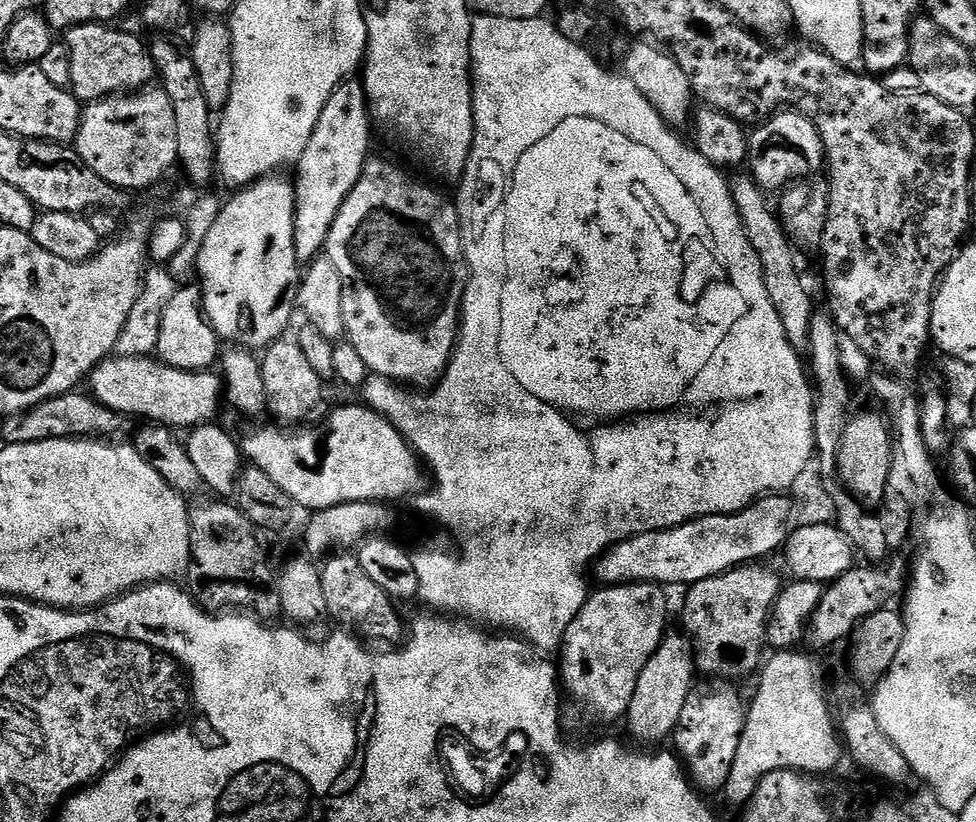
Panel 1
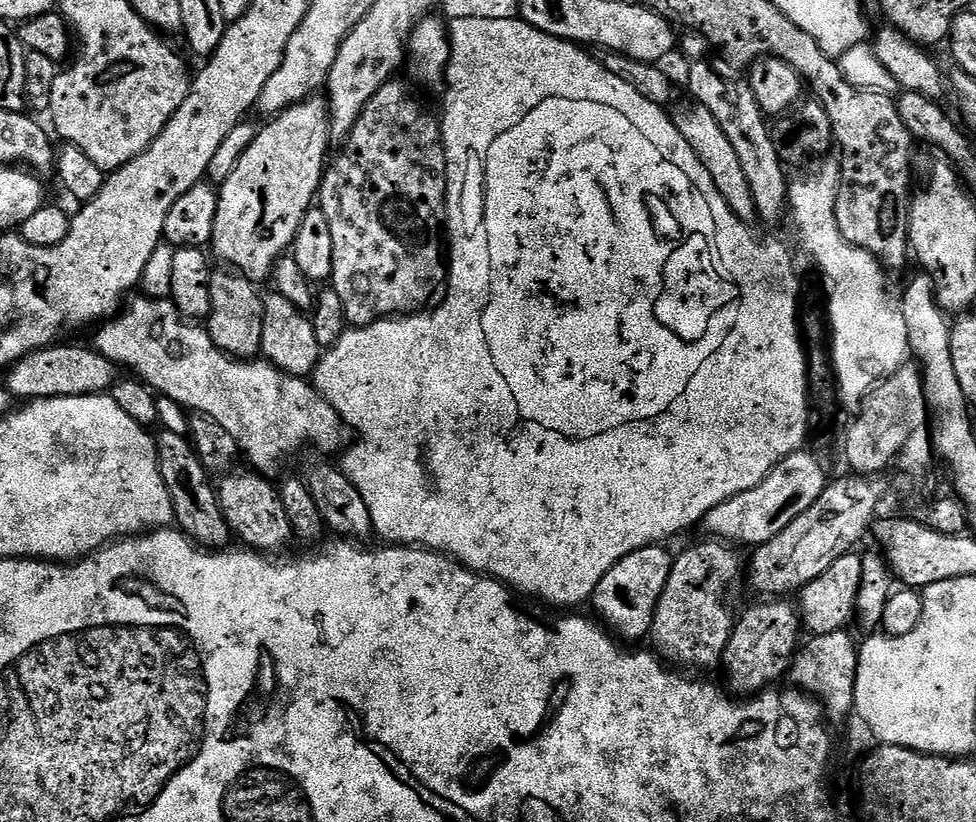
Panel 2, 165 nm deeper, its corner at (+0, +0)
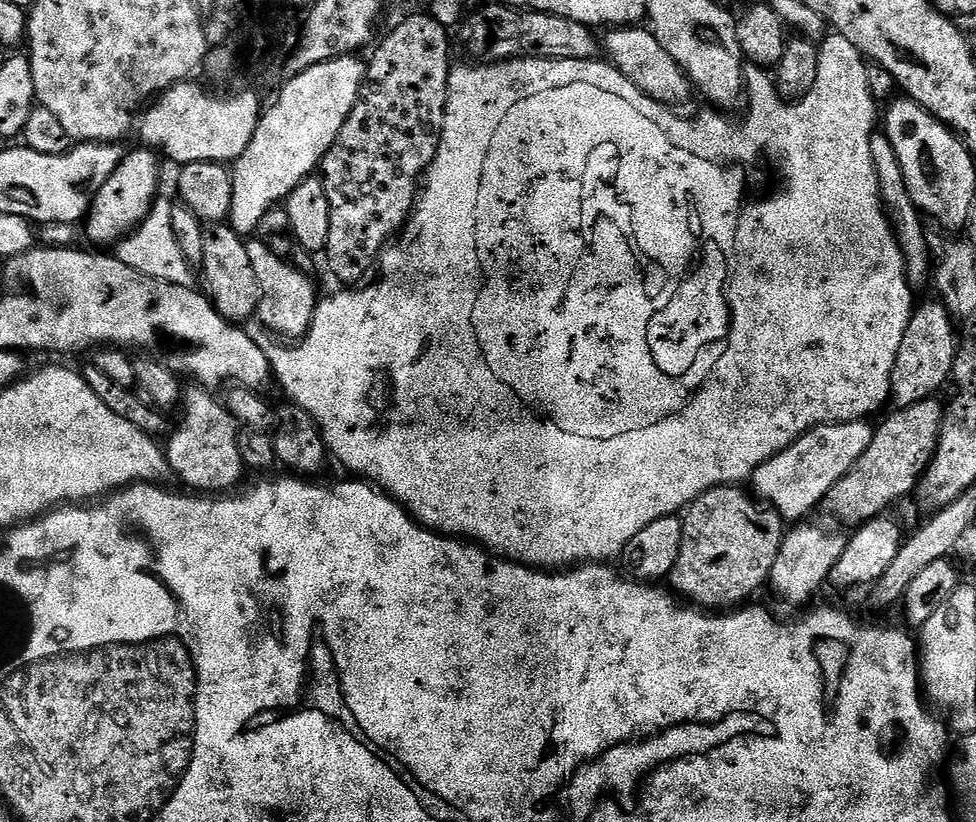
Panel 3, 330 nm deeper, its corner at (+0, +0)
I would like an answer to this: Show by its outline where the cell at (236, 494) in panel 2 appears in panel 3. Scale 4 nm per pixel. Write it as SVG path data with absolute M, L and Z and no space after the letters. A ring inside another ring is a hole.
M203 386L191 387L183 389L184 417L166 443L168 465L172 467L173 477L185 484L185 489L200 494L231 493L246 473L246 465L238 446L236 419L217 397L216 400L212 397L213 393L209 389Z

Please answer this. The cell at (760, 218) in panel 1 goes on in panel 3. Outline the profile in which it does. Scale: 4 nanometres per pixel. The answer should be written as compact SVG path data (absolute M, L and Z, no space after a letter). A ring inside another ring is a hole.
M616 26L611 30L605 31L604 38L602 36L602 52L606 57L607 63L615 68L617 72L621 72L626 79L634 85L644 96L649 96L651 100L656 100L659 104L665 106L676 106L679 100L684 100L688 96L688 88L690 92L690 81L684 72L678 66L678 62L674 62L674 58L670 58L670 54L666 54L666 50L662 50L662 46L652 32L644 26Z

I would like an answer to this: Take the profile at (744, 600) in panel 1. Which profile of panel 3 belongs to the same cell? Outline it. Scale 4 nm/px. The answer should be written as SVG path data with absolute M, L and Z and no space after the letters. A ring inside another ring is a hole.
M936 398L919 400L909 408L893 411L893 416L886 417L880 428L878 424L873 431L870 446L862 458L854 462L851 470L829 490L822 501L822 508L830 515L837 516L841 525L859 526L887 513L888 507L895 500L906 495L909 497L928 469L940 441L940 427L946 408L938 401Z

